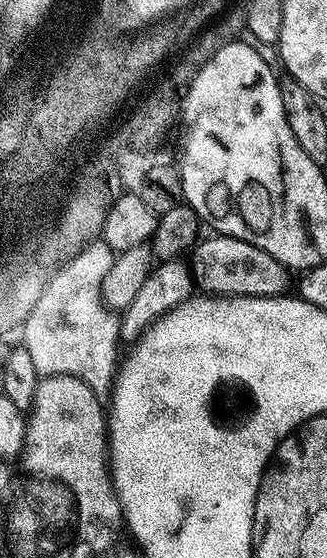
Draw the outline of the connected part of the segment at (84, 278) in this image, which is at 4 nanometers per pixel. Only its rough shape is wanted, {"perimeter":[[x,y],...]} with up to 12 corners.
{"perimeter":[[88,249],[27,331],[40,375],[112,396],[120,318],[103,304],[116,256]]}

